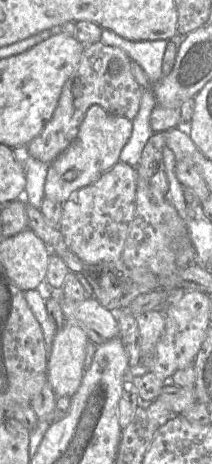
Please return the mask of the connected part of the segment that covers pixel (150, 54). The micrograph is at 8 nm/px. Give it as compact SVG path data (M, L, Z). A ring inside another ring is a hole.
M103 29L100 41L126 52L144 70L151 85L162 78L162 60L169 40L131 41Z

